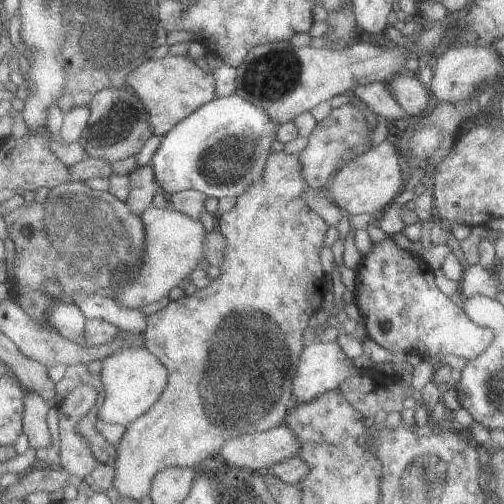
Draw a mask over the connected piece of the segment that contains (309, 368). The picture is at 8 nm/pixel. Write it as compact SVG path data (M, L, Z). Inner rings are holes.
M322 341L313 342L304 350L295 376L295 399L297 400L297 405L314 401L332 389L340 389L359 370L358 366L354 364L354 359L344 352L344 348L337 341L328 341L327 343Z

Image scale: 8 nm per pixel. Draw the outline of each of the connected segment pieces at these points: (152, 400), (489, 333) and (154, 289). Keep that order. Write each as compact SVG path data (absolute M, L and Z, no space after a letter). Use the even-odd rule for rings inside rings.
M131 346L120 349L102 361L100 373L106 389L106 400L99 412L104 423L128 427L139 420L163 397L170 382L168 367L146 347Z
M393 234L374 245L374 250L362 258L356 271L355 303L360 308L368 336L386 350L405 352L410 358L419 356L455 354L473 359L490 348L494 340L494 331L488 327L479 327L448 294L444 294L436 284L436 271L420 254L405 250L396 242Z
M152 205L141 217L147 226L147 260L144 261L143 269L137 274L136 280L128 283L128 286L119 286L114 296L120 305L131 309L142 309L152 302L162 300L182 280L188 280L188 276L196 268L202 268L208 234L204 229L204 222L176 210L171 205L166 208Z

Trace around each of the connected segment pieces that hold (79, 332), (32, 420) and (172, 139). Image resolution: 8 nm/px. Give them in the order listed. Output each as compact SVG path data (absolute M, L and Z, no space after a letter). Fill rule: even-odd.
M60 301L59 305L51 308L49 321L65 337L84 345L83 338L89 319L76 303Z
M26 387L27 408L25 414L25 432L30 440L30 446L34 448L48 448L58 446L52 442L54 436L48 426L48 412L50 405L43 395Z
M238 93L227 97L218 96L216 100L185 118L165 136L151 165L156 171L156 178L162 191L174 194L194 189L218 199L225 196L238 198L246 193L256 181L263 178L271 156L272 144L278 138L278 134L279 124L268 114L267 110L264 110L264 107L242 98Z

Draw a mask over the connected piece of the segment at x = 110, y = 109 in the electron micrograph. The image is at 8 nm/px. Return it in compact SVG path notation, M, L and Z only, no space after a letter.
M129 86L104 89L91 102L91 119L80 142L90 157L105 158L111 163L123 161L142 152L144 145L157 134L144 101Z

